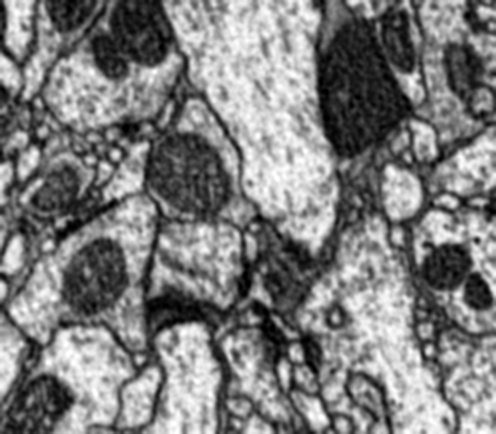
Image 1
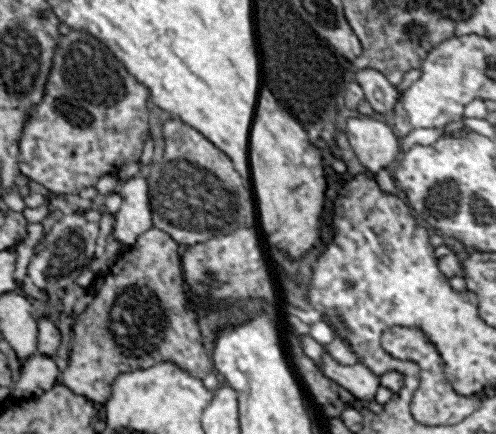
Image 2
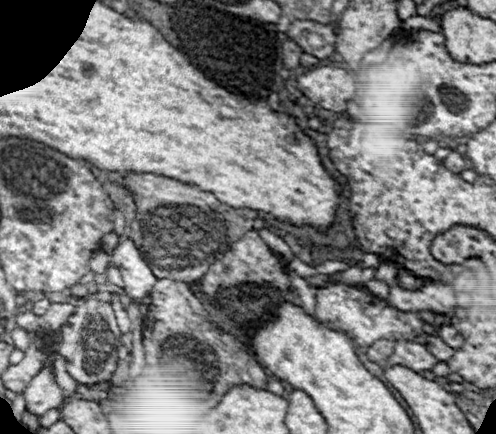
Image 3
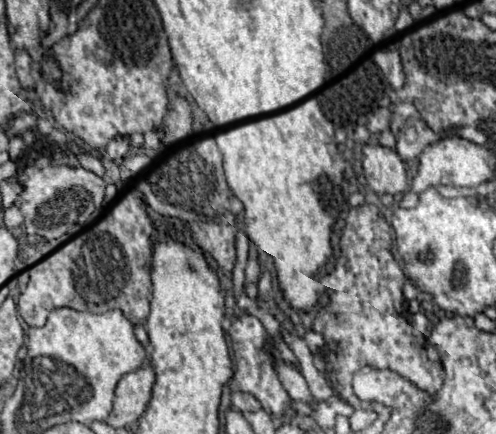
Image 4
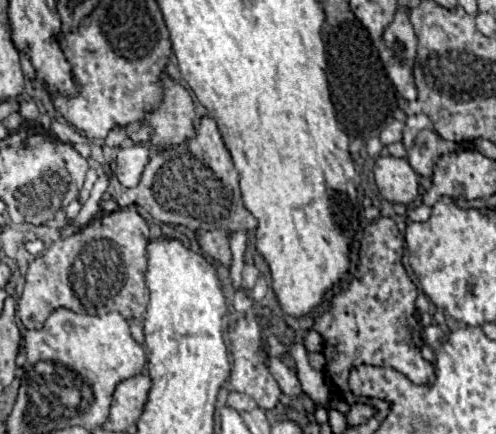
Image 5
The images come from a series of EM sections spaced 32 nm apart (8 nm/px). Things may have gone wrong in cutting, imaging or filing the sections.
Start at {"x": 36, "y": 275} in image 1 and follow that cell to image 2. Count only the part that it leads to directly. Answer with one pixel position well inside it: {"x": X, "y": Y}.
{"x": 141, "y": 318}

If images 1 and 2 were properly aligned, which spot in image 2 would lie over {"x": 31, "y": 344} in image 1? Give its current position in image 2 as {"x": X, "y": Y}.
{"x": 98, "y": 408}

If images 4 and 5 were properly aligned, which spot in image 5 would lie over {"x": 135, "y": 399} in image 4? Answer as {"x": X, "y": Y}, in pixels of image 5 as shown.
{"x": 134, "y": 404}

